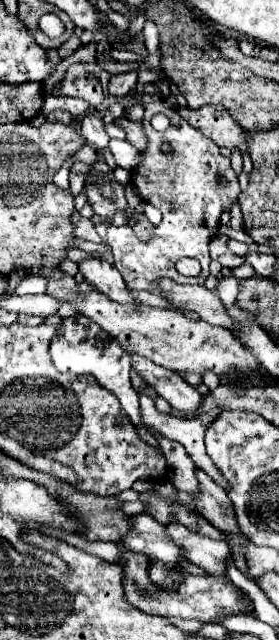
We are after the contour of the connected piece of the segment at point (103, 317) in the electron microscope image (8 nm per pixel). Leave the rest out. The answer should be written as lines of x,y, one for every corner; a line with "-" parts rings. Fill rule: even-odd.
77,283
79,299
67,301
71,309
75,309
79,315
87,317
89,321
97,323
109,337
113,337
125,351
139,353
153,363
171,369
171,371
193,371
203,373
211,369
217,375
231,373
235,369
255,369
259,363
255,363
255,357
235,341
235,337
229,333
229,329
209,325
205,321
189,321
183,317
181,311
151,307
145,303
117,303
103,293
91,289
87,283

